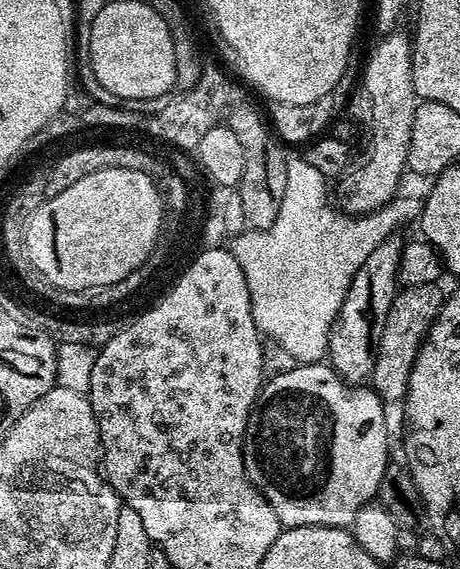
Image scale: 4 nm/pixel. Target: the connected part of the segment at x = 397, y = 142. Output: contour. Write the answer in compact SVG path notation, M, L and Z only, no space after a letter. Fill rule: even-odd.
M403 30L388 32L371 52L367 65L363 68L362 91L370 104L369 123L371 122L371 153L363 164L363 172L355 172L351 181L343 188L342 211L363 216L390 204L400 195L399 183L403 172L408 171L407 155L409 138L413 134L413 114L417 97L411 73L412 37Z

